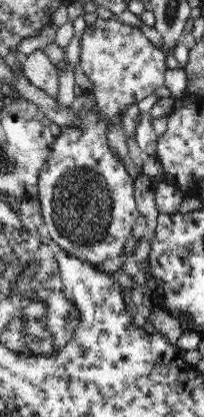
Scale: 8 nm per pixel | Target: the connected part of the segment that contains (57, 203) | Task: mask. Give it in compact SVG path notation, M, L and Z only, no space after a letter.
M117 17L107 20L97 18L86 26L80 37L79 64L87 78L94 83L94 90L90 93L95 98L95 109L75 111L76 117L80 119L80 128L61 127L60 134L52 144L51 156L41 169L37 198L51 239L81 261L100 265L107 259L115 259L123 254L123 247L131 237L140 215L135 202L134 181L127 174L121 160L109 148L106 127L109 124L122 125L120 115L125 112L127 105L138 104L148 95L155 94L155 89L163 87L165 72L170 67L169 58L145 36L138 25L127 25L117 20Z

